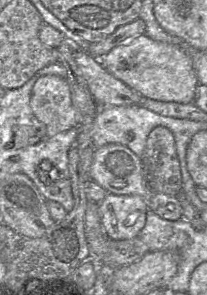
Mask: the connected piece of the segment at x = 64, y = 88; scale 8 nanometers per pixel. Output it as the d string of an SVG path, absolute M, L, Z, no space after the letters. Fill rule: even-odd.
M44 75L38 78L31 92L30 106L35 117L45 125L49 137L83 124L82 114L72 103L67 80L57 75Z

